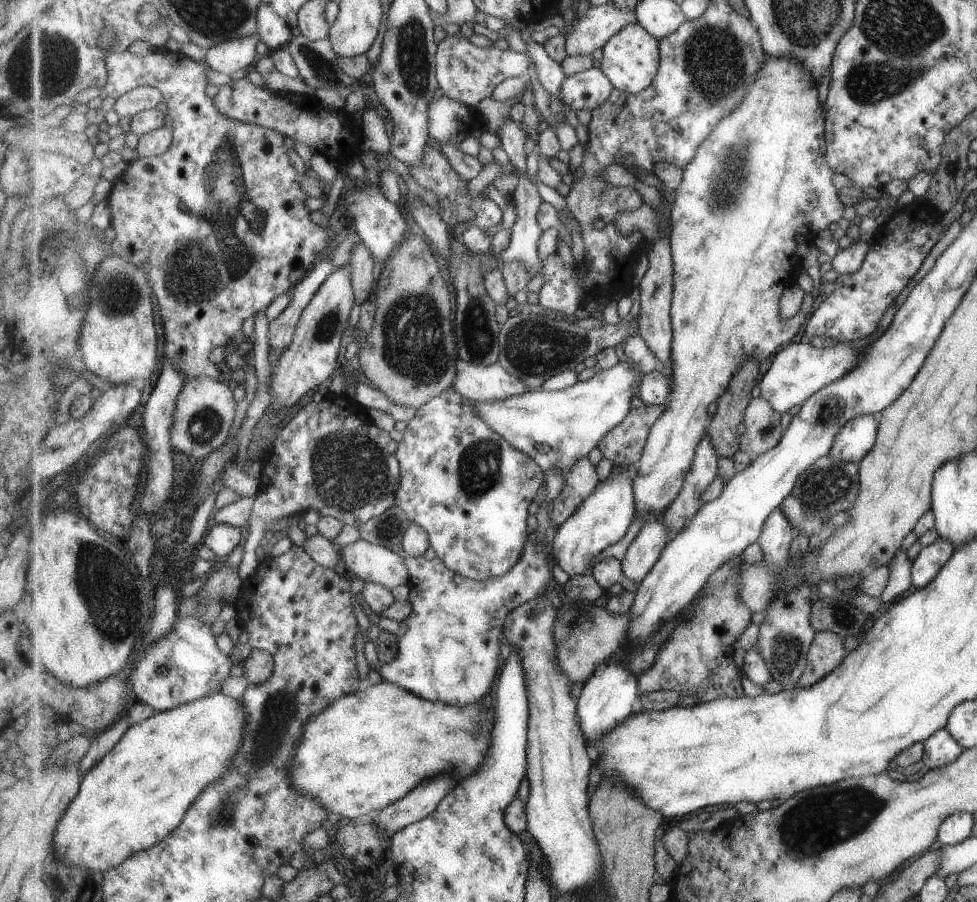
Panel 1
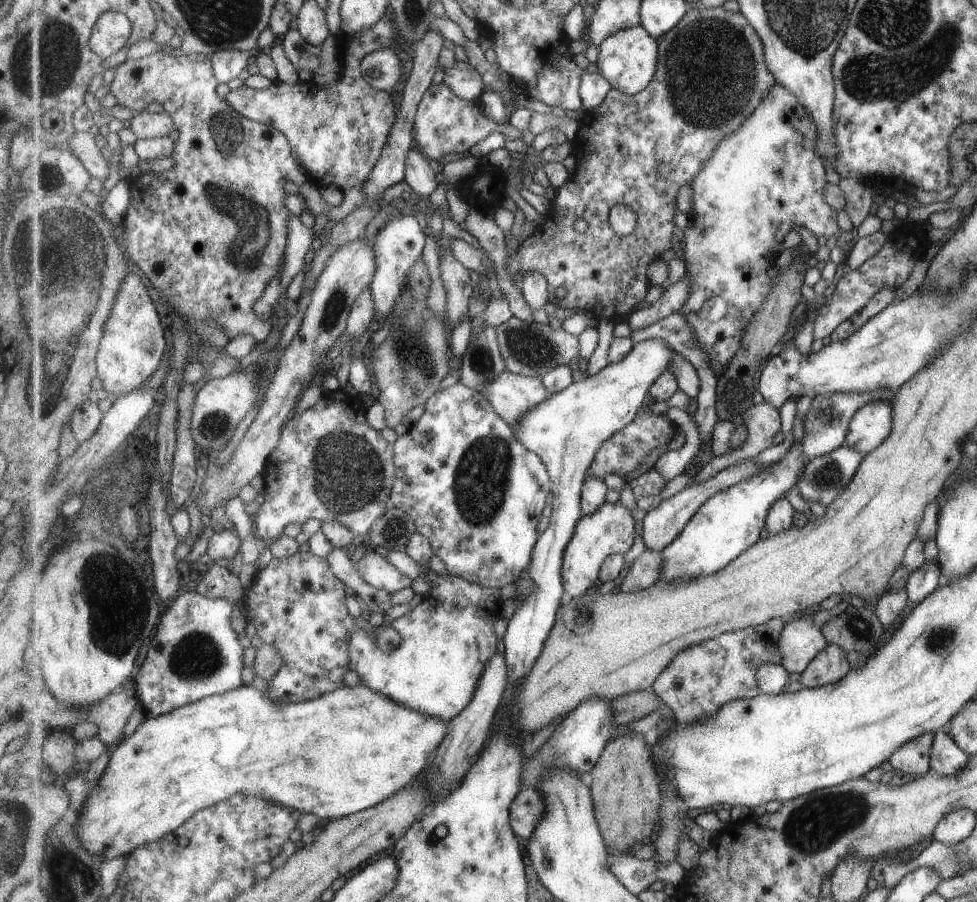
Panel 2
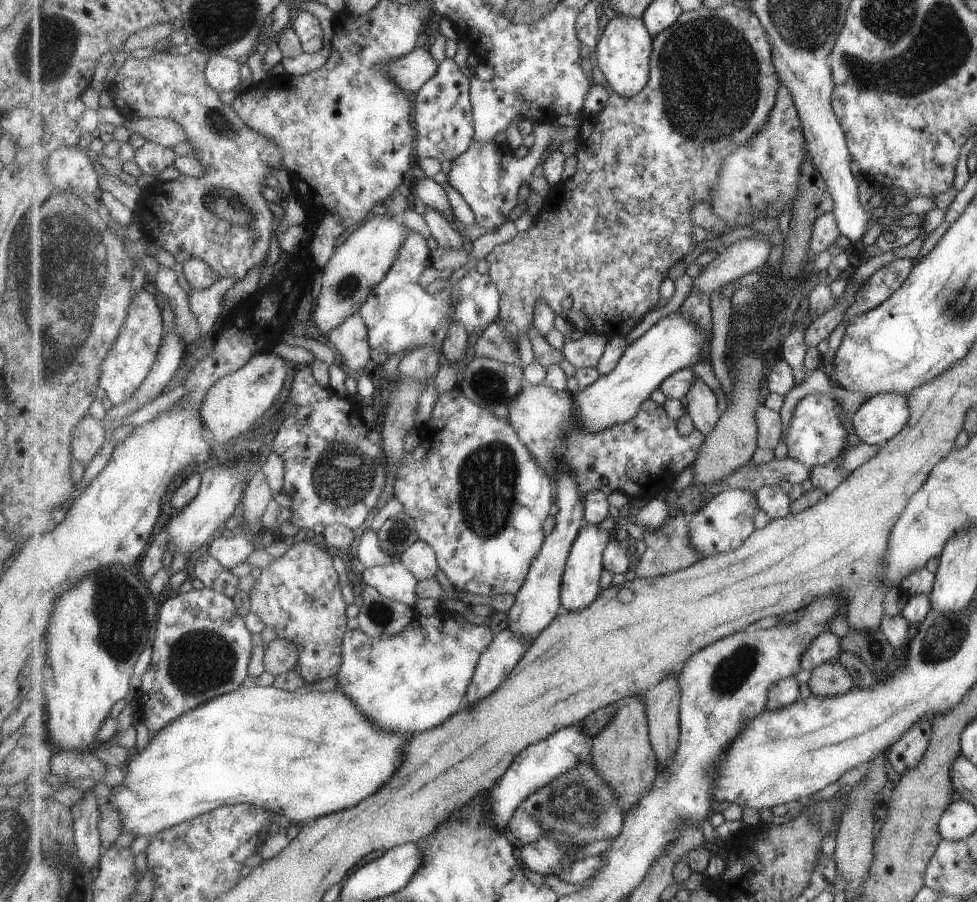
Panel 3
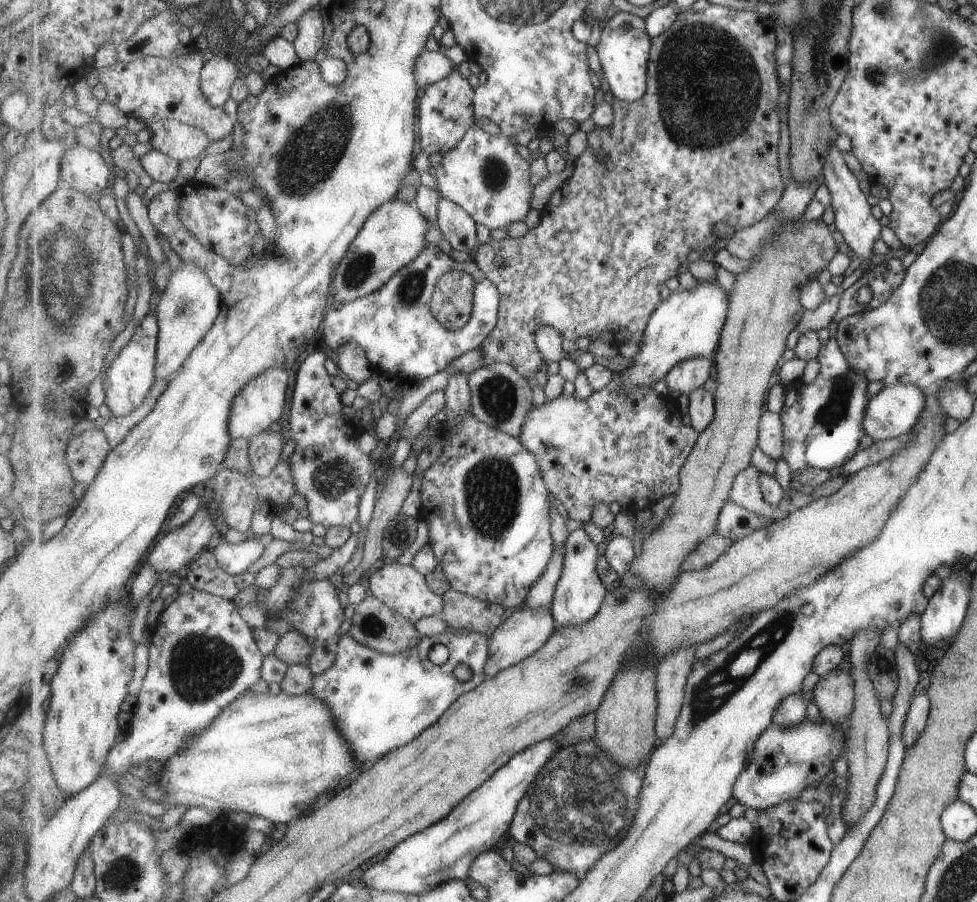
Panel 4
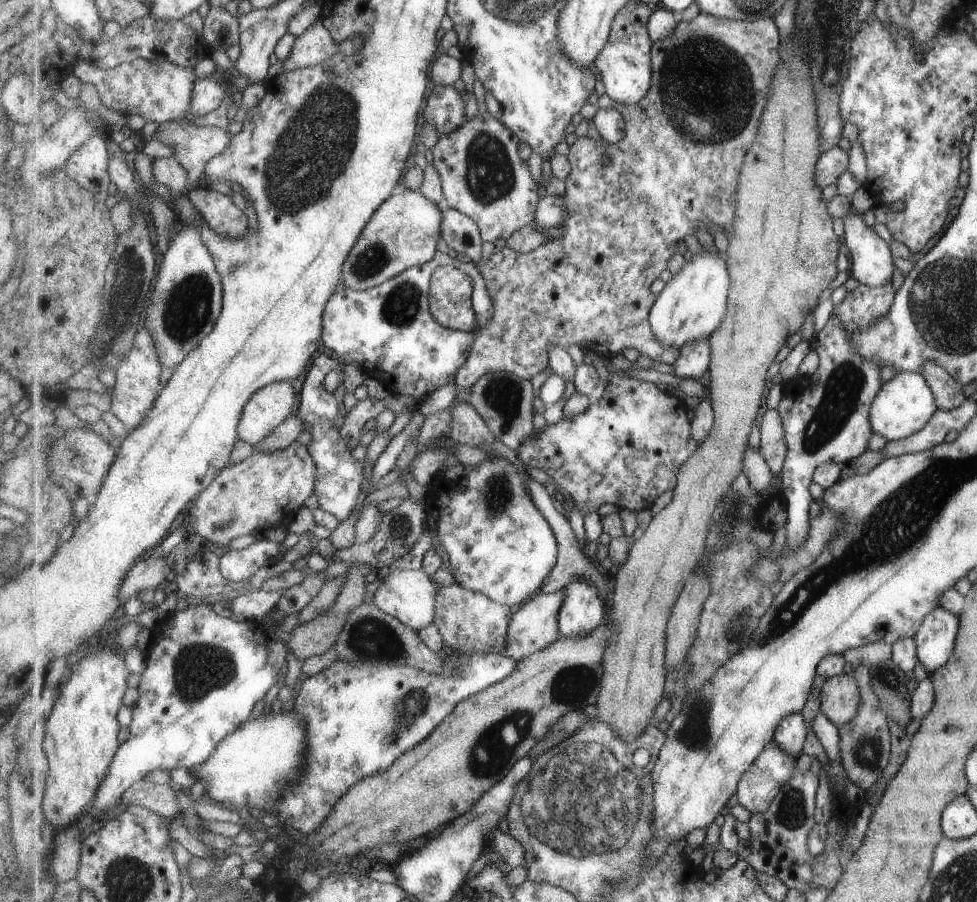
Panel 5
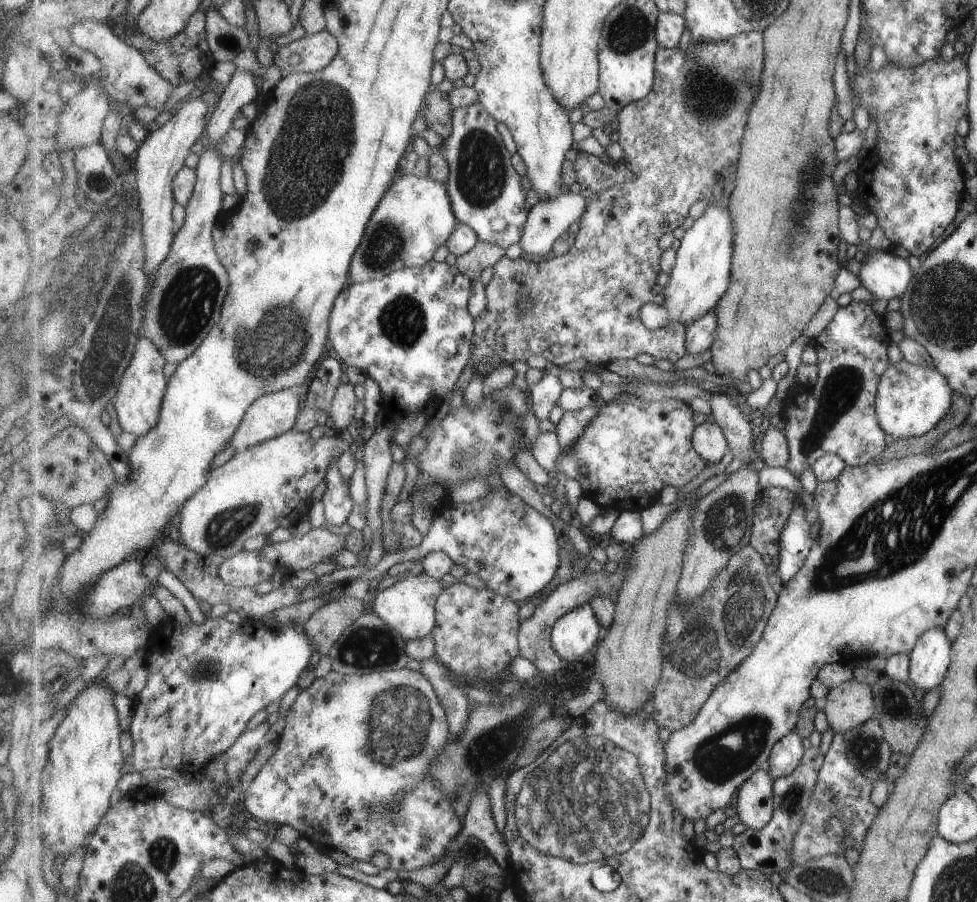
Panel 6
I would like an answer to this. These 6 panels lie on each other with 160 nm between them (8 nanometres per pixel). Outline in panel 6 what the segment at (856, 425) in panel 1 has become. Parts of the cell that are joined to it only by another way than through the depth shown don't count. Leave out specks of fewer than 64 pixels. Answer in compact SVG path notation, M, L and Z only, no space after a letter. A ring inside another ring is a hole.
M905 360L890 364L878 380L877 398L874 400L879 426L893 439L925 434L943 418L951 404L952 392L945 378L934 368L912 365Z

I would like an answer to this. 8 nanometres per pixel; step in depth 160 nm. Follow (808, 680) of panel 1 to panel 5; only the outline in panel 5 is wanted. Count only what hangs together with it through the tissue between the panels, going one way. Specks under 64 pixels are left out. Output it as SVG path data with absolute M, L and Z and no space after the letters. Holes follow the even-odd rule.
M842 673L824 682L822 690L822 714L839 728L855 716L859 708L859 686L853 677Z

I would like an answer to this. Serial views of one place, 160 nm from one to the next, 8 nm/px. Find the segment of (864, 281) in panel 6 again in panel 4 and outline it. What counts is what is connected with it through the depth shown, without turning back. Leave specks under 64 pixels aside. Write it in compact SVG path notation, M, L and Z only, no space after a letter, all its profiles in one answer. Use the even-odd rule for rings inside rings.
M833 143L827 155L824 168L823 183L827 186L831 194L831 204L834 209L835 222L832 227L842 234L845 244L863 259L858 270L842 278L841 283L838 285L842 290L847 288L851 283L854 283L862 275L867 265L870 264L870 254L873 254L871 244L881 235L882 226L879 225L879 221L871 215L869 211L870 206L867 204L863 192L859 189L857 178L849 171L841 154L842 152L839 151Z

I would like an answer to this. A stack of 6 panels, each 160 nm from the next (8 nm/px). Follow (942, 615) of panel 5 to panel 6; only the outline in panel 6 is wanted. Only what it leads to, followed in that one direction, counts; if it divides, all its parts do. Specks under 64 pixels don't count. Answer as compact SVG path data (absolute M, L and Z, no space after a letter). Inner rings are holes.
M943 627L923 631L909 656L908 684L918 696L939 686L950 664L950 640Z

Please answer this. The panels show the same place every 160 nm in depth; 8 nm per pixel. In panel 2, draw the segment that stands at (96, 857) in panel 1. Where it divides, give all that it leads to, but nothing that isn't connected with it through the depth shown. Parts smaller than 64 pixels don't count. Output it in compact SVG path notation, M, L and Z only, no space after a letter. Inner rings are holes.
M365 684L356 687L343 686L319 698L298 703L273 701L266 695L266 692L255 690L255 688L249 685L241 685L235 690L208 696L205 699L176 708L167 714L145 717L144 721L137 727L137 730L132 735L125 736L112 752L112 759L106 768L105 774L99 780L98 785L91 791L79 817L74 817L76 833L82 839L84 847L92 855L98 855L103 862L116 859L121 855L127 857L136 848L142 847L145 843L153 843L175 832L177 828L186 823L187 820L201 809L213 806L217 802L220 803L225 798L231 798L233 794L237 794L241 790L253 793L254 795L263 795L266 799L292 806L305 813L313 813L330 822L335 820L335 818L350 817L351 814L354 815L355 812L367 810L367 808L383 802L385 798L393 796L401 788L409 786L417 778L417 774L421 774L427 768L429 756L437 750L437 746L447 736L447 732L449 732L447 730L447 722L441 720L441 717L431 718L431 716L419 712L409 705L401 704L399 701L393 700L386 694L376 691Z

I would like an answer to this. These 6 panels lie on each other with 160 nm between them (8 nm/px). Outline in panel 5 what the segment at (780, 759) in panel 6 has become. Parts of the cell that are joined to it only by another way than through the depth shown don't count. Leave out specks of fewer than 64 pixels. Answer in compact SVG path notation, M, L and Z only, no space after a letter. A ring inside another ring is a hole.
M795 712L795 714L789 714L777 728L777 734L775 734L774 742L783 748L791 758L797 759L801 750L803 750L803 744L805 744L805 738L807 738L807 722L805 722L805 716L803 712Z

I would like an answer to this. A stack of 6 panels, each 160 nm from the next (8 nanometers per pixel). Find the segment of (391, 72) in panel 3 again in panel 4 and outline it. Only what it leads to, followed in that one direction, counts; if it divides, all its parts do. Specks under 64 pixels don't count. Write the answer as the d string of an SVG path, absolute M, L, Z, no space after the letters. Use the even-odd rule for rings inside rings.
M425 49L419 55L415 65L417 84L421 88L431 86L449 76L455 67L454 62L451 62L449 57L443 53L443 49L438 51Z

